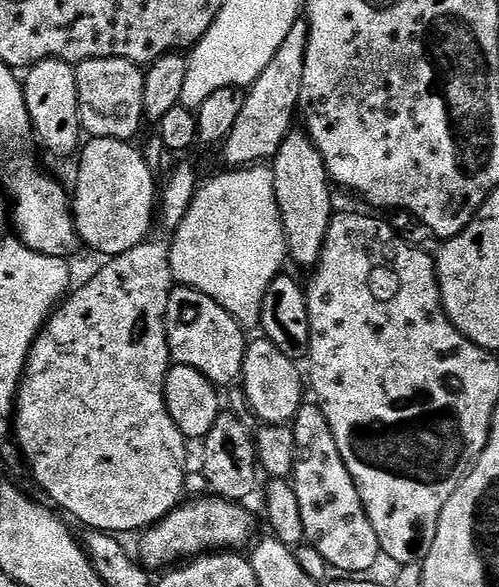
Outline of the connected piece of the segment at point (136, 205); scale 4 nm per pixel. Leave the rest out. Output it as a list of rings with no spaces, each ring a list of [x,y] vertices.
[[[116,138],[87,139],[81,145],[78,160],[78,181],[72,188],[72,211],[74,225],[87,249],[99,252],[102,258],[119,256],[140,246],[151,235],[150,227],[156,224],[156,184],[154,172],[133,143]]]

